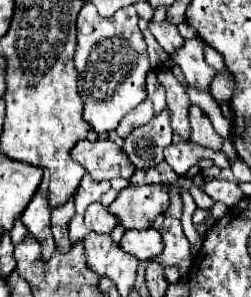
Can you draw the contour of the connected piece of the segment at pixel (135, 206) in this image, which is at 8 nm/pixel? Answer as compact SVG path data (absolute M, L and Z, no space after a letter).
M130 184L124 188L118 198L108 206L120 220L120 224L136 230L146 230L152 226L154 218L168 208L170 186L168 184Z

